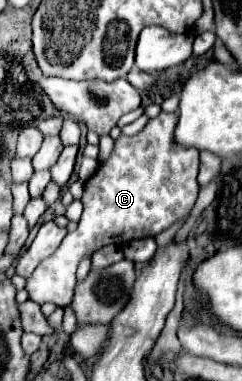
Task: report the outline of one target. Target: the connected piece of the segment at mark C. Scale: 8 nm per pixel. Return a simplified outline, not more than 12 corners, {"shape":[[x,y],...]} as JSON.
{"shape":[[161,112],[85,182],[83,214],[27,278],[69,306],[85,254],[191,212],[199,152]]}

